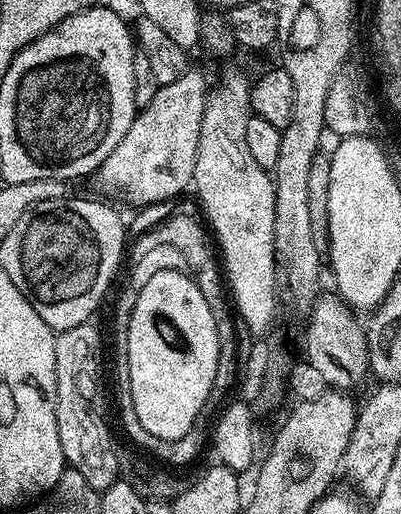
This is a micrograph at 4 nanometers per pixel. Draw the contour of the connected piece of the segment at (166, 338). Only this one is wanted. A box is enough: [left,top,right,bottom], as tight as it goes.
[125,271,219,441]

